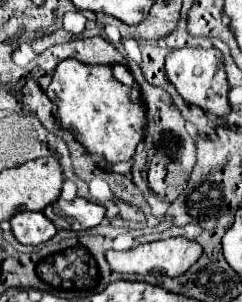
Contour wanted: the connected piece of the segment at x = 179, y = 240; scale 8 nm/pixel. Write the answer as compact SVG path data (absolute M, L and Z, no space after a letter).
M177 236L177 238L167 238L167 240L143 244L143 246L137 246L133 250L127 250L127 252L109 250L105 256L107 256L109 266L115 272L121 272L121 274L179 276L179 274L185 274L185 270L189 270L189 266L193 266L201 258L201 246L197 242L193 242L193 240L187 240L183 236Z

